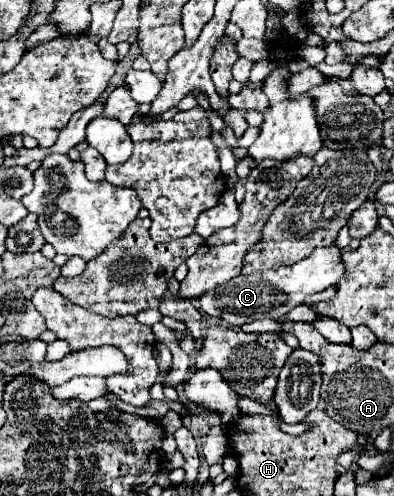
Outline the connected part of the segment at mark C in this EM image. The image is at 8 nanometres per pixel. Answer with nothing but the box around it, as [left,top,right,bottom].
[201,243,345,325]

